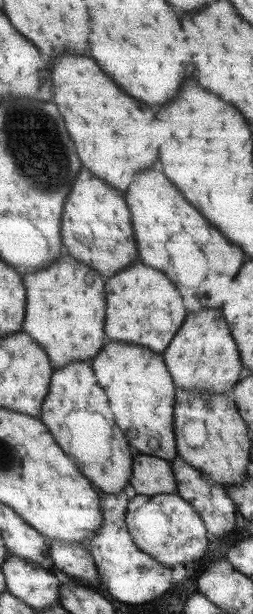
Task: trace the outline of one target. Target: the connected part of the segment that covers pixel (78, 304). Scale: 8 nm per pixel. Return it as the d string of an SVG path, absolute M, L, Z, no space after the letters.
M63 255L59 261L49 265L49 269L29 277L22 276L22 282L26 293L23 331L43 347L53 369L59 369L71 361L91 359L99 353L103 347L105 321L105 285L101 275Z

